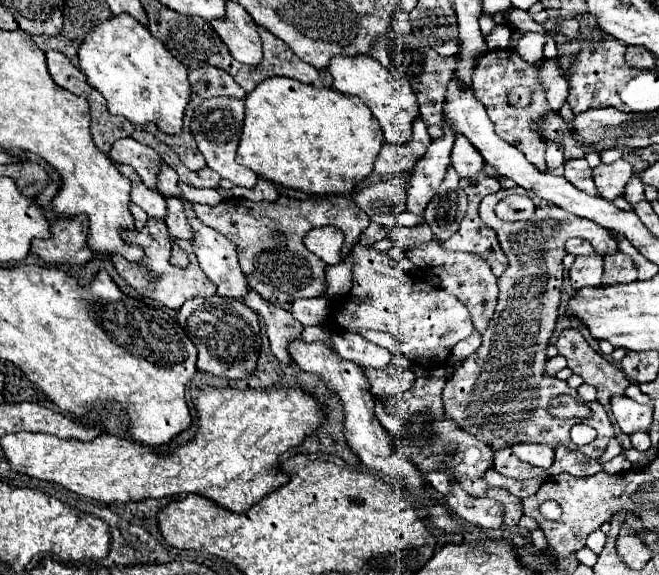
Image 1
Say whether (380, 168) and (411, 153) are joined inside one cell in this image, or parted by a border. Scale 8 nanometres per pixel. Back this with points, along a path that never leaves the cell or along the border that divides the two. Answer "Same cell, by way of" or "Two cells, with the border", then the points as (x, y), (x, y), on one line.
Same cell, by way of (408, 160)

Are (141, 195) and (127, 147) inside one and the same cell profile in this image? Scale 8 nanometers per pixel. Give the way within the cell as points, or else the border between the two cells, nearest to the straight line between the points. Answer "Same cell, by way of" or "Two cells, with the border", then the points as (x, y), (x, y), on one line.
Two cells, with the border (117, 165), (130, 165), (131, 169), (134, 169), (138, 173), (139, 179), (142, 179), (142, 182), (146, 185), (146, 188), (157, 191)

